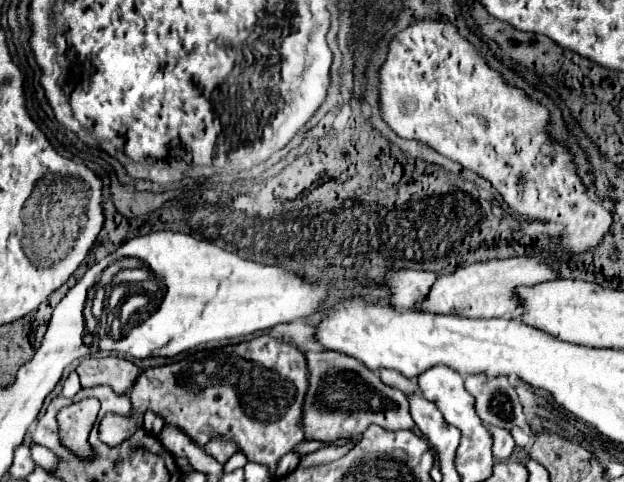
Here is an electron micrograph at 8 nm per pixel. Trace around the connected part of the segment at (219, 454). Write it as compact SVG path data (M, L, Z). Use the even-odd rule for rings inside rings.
M214 438L212 442L208 442L208 446L204 446L204 452L210 454L212 458L216 458L220 464L226 462L230 456L234 456L236 452L240 452L240 448L236 446L236 442L226 440L226 438Z

